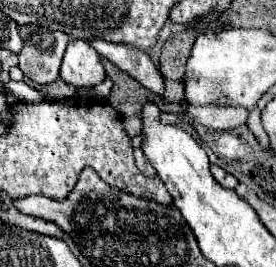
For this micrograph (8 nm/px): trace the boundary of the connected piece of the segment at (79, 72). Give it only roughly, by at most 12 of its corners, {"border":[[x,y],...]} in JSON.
{"border":[[71,40],[59,76],[91,88],[105,70],[89,42]]}

